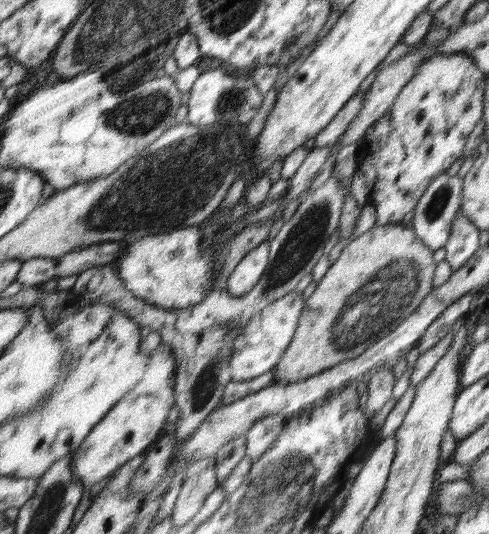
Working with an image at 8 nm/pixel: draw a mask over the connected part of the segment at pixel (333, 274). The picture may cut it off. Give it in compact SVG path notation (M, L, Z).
M387 224L384 226L374 225L365 234L358 236L358 238L352 239L346 248L342 250L342 254L336 258L336 262L330 266L328 272L324 274L320 283L317 284L315 291L311 294L308 300L304 302L304 309L302 315L300 315L299 323L294 333L292 342L288 345L288 348L284 351L282 358L277 362L274 368L274 384L292 384L292 382L302 382L310 376L314 377L324 370L333 368L334 365L339 365L344 361L356 358L360 356L369 346L372 346L376 341L380 340L383 336L392 332L405 318L412 315L412 312L418 309L418 306L422 304L424 298L433 289L433 277L435 274L437 264L433 259L432 250L428 249L420 239L416 237L415 231L409 226L403 224Z

